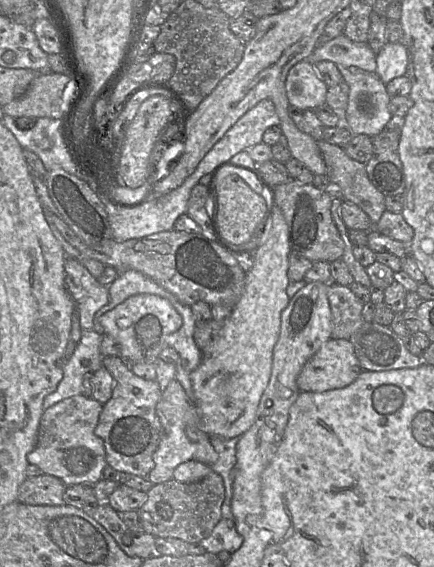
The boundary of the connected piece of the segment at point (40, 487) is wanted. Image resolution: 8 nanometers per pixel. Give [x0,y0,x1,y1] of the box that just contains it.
[17,474,67,506]

